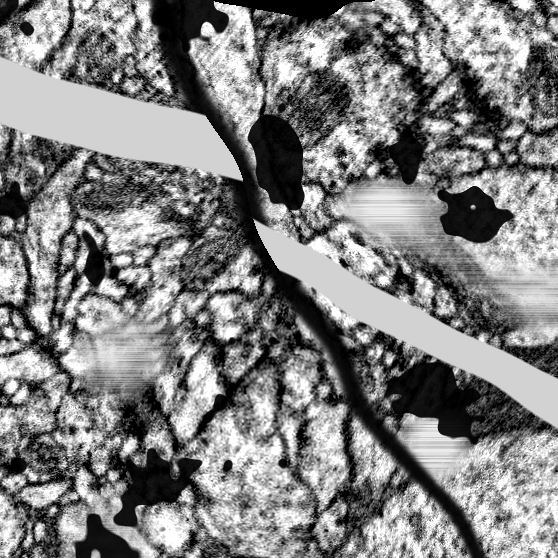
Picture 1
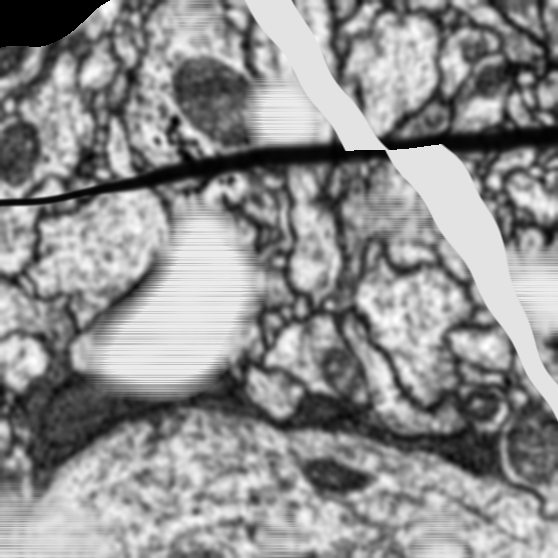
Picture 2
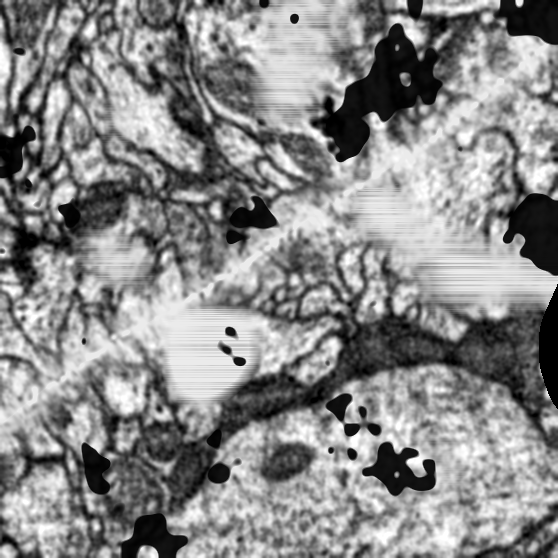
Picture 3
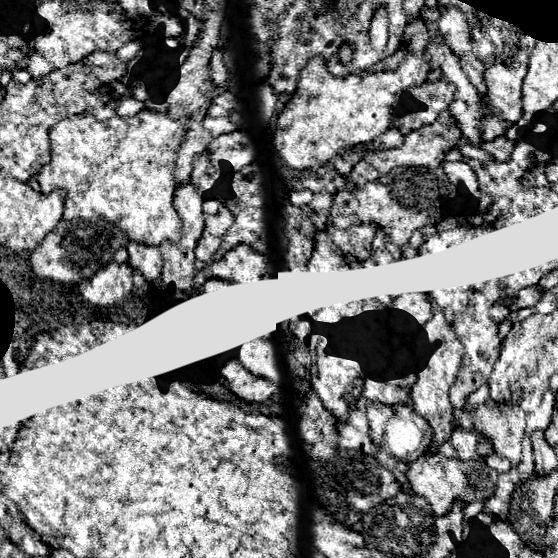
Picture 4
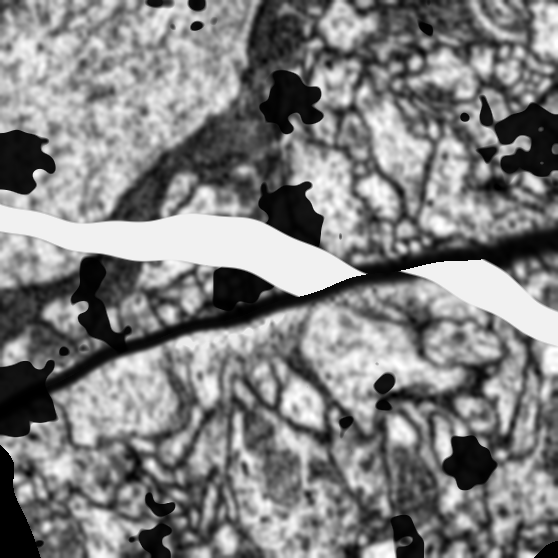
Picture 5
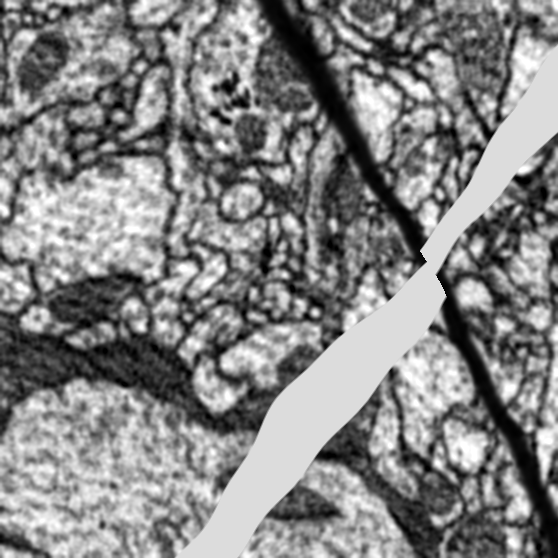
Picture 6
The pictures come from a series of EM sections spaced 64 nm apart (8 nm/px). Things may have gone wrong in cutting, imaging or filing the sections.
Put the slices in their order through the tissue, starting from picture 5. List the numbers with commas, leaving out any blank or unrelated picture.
5, 4, 3, 6, 2, 1

